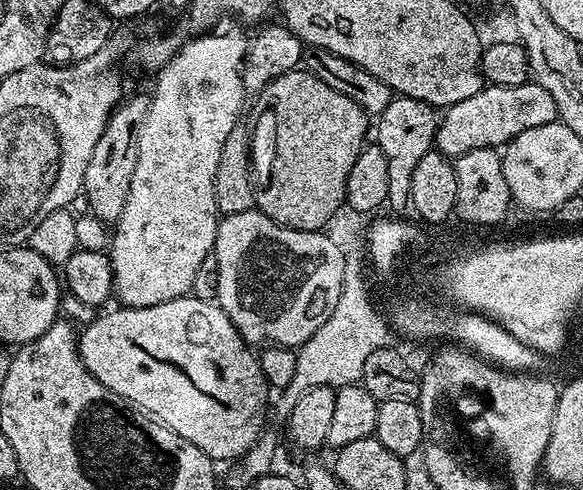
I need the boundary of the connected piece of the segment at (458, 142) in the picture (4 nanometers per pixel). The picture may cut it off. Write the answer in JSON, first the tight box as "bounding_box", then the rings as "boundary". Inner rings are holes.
{"bounding_box":[434,81,558,157],"boundary":[[[529,81],[522,85],[510,85],[509,87],[485,85],[480,88],[478,93],[474,93],[474,97],[450,105],[439,116],[434,147],[435,150],[449,157],[461,155],[470,149],[482,149],[483,147],[500,149],[514,137],[518,137],[518,133],[526,133],[526,129],[534,129],[538,125],[550,125],[557,122],[557,119],[558,105],[554,101],[554,97],[550,97],[547,89],[542,89],[542,85],[538,85],[535,81]]]}

